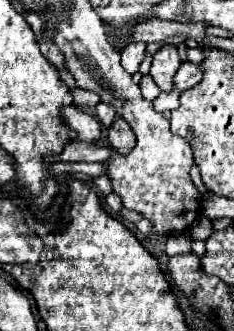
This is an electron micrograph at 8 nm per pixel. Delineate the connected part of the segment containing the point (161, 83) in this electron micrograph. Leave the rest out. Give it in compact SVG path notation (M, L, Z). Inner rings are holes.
M163 46L159 52L155 52L149 74L153 76L153 80L161 92L173 90L173 76L179 70L179 66L181 66L181 60L179 60L175 46Z

